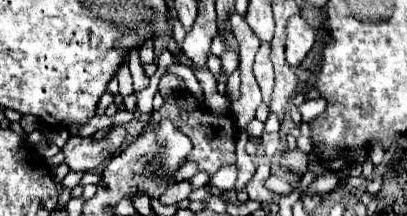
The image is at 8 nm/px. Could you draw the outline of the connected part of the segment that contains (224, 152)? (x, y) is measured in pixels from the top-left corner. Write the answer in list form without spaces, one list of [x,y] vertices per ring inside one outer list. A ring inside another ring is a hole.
[[[168,97],[168,99],[164,101],[164,105],[162,105],[162,109],[158,109],[158,115],[172,119],[172,123],[178,125],[178,129],[184,131],[184,133],[192,139],[194,149],[192,149],[192,153],[190,153],[186,159],[188,159],[188,161],[196,161],[198,167],[200,167],[200,171],[206,171],[206,173],[214,175],[222,165],[232,165],[232,163],[236,163],[234,137],[236,137],[238,127],[236,127],[236,123],[232,121],[232,117],[228,117],[228,115],[226,115],[226,117],[218,117],[218,115],[214,115],[212,111],[204,109],[204,107],[190,109],[188,103],[186,103],[186,99],[182,99],[182,97]],[[180,107],[184,107],[184,109],[188,111],[188,119],[186,119],[186,121],[182,121],[182,117],[180,117]]]

